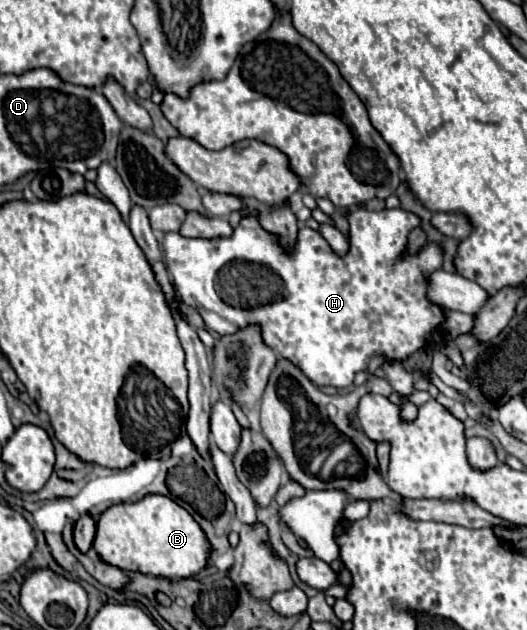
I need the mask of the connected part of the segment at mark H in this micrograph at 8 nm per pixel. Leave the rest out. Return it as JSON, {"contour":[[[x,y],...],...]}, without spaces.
{"contour":[[[356,208],[348,212],[348,224],[350,248],[346,256],[338,256],[318,230],[306,226],[298,230],[298,244],[294,244],[290,252],[282,252],[278,240],[274,240],[254,216],[242,216],[232,236],[220,236],[218,240],[184,238],[178,232],[168,232],[162,238],[162,248],[176,290],[186,304],[200,312],[212,332],[228,336],[254,324],[260,328],[264,344],[274,348],[280,358],[298,364],[314,384],[342,390],[352,386],[354,374],[364,370],[374,356],[406,360],[422,348],[442,344],[442,326],[446,322],[446,310],[438,308],[438,304],[430,304],[430,300],[426,300],[426,288],[422,288],[422,272],[430,276],[430,272],[442,268],[444,248],[436,242],[428,242],[414,254],[408,252],[408,234],[420,226],[420,218],[402,208],[380,212]]]}

